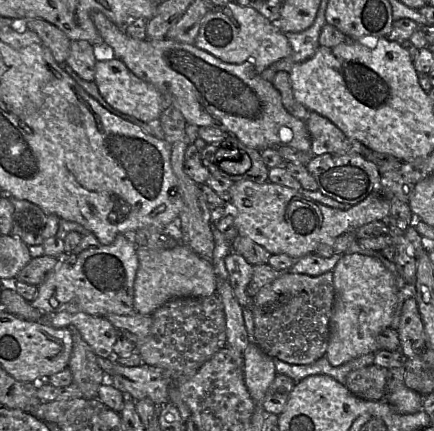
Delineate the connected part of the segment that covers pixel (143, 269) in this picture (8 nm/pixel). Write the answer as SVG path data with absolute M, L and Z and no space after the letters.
M184 243L167 250L137 247L137 255L139 267L134 283L134 308L142 315L151 316L173 298L209 297L216 293L217 275L213 263Z

